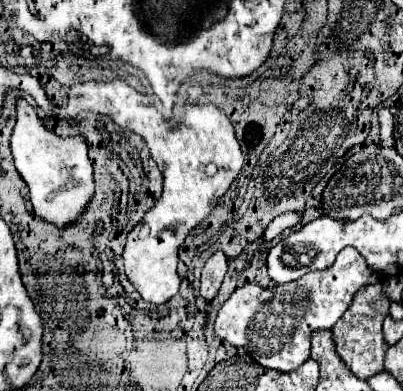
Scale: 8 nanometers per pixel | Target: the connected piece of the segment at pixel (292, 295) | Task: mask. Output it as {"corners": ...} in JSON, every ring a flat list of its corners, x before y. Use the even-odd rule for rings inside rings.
{"corners":[[348,246,326,270,308,272,300,280,274,288,248,284,248,288,242,286,234,290,216,314,214,332,232,346,246,348,264,368,290,372,310,358,310,334,318,328,332,328,346,312,352,296,377,280,379,282,381,276,377,277,356,248]]}

